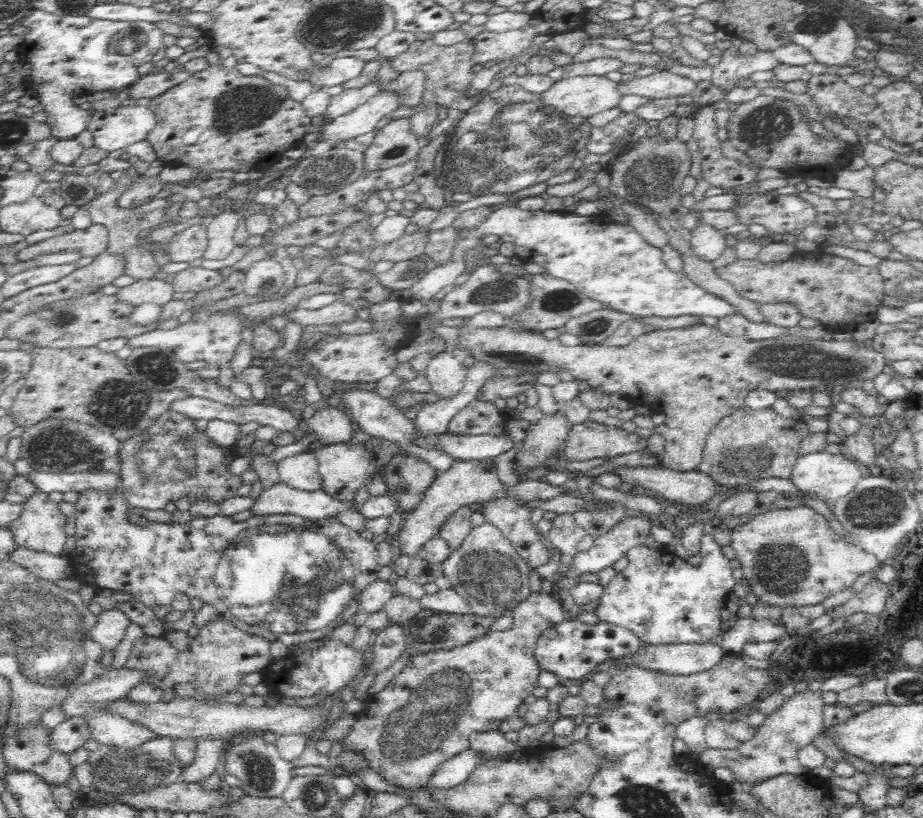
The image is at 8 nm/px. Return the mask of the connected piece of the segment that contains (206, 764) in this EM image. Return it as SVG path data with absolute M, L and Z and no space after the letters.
M198 736L194 741L196 743L195 760L177 776L177 779L184 783L198 783L199 780L204 780L210 774L214 774L214 771L221 769L224 750L230 742L209 738L209 736Z

